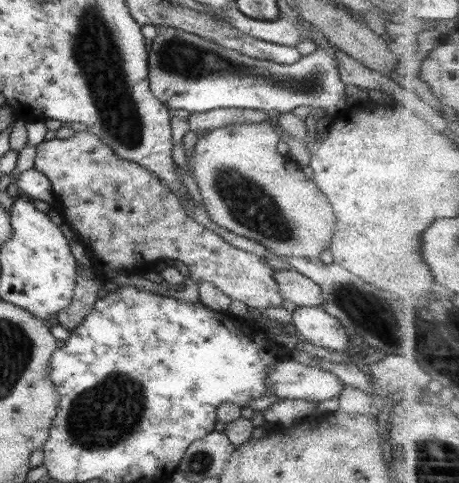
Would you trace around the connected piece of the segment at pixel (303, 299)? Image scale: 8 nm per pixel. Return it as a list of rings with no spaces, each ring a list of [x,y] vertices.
[[[294,270],[274,271],[278,294],[282,299],[294,303],[295,307],[316,307],[320,305],[321,291],[316,283]]]

